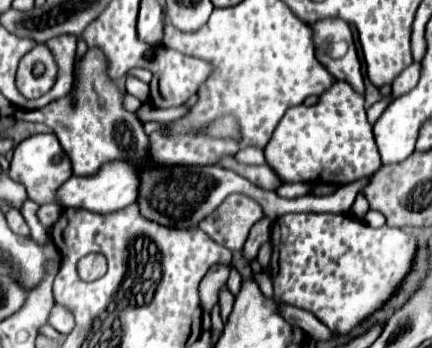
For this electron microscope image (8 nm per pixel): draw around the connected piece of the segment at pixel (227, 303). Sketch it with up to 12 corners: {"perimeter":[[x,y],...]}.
{"perimeter":[[221,289],[221,319],[227,321],[235,297],[229,289]]}

